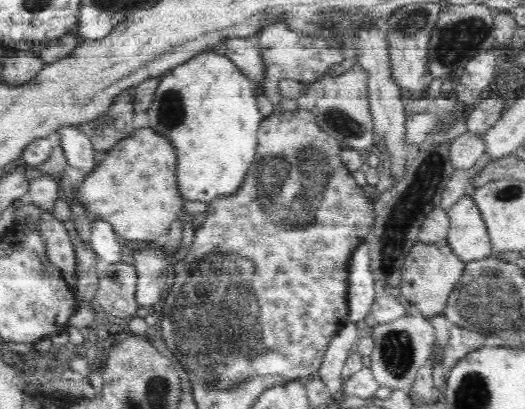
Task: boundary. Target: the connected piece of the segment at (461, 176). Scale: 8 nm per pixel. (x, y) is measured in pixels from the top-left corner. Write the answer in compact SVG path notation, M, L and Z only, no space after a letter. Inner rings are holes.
M484 154L476 160L476 164L474 164L472 168L468 168L468 170L454 169L448 184L446 184L446 188L443 189L441 194L441 203L439 204L441 209L448 212L448 210L452 208L452 204L458 202L464 194L474 192L474 190L470 188L470 180L476 176L479 170L482 170L482 168L488 166L490 163L492 163L490 157Z

